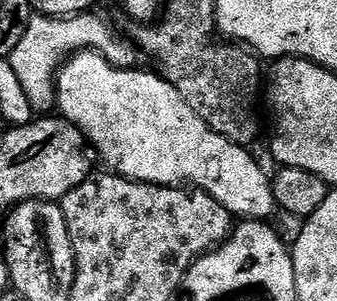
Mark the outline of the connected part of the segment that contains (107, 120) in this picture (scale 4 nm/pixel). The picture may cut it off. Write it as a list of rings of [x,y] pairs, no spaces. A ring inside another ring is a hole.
[[[80,51],[73,54],[59,69],[55,82],[55,100],[59,114],[69,120],[74,127],[81,129],[87,142],[93,147],[93,150],[102,157],[103,161],[109,166],[115,174],[122,178],[134,179],[140,183],[160,184],[162,186],[181,186],[187,185],[197,190],[208,193],[216,201],[219,201],[231,215],[240,219],[249,219],[252,221],[269,220],[270,216],[277,212],[277,203],[275,201],[274,186],[271,176],[262,169],[261,165],[250,155],[247,148],[239,146],[238,143],[230,142],[222,134],[216,133],[211,127],[204,122],[203,118],[186,101],[170,82],[159,75],[157,72],[148,73],[143,69],[118,69],[111,66],[106,58],[100,57],[94,51]]]

